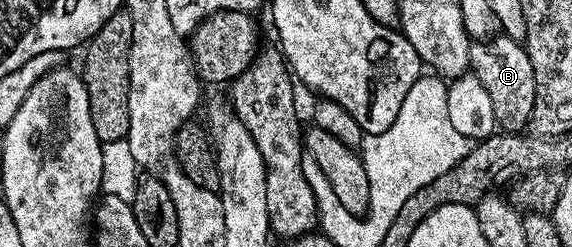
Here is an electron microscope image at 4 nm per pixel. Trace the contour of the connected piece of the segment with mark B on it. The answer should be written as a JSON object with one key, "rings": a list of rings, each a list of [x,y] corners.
{"rings":[[[507,34],[478,43],[473,42],[469,51],[470,71],[490,94],[497,126],[508,133],[523,132],[531,122],[536,84],[533,64],[527,48]]]}

